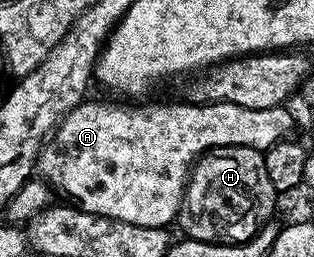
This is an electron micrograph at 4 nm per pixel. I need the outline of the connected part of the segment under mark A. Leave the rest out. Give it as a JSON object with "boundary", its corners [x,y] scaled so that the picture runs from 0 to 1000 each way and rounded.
{"boundary":[[[280,385],[188,471],[124,588],[118,669],[178,751],[204,747],[229,798],[312,840],[344,840],[424,879],[532,887],[567,844],[602,673],[662,584],[822,576],[847,584],[930,525],[939,467],[911,416],[793,428],[752,405],[605,397],[494,405],[484,420],[414,420],[404,405],[325,405]]]}

